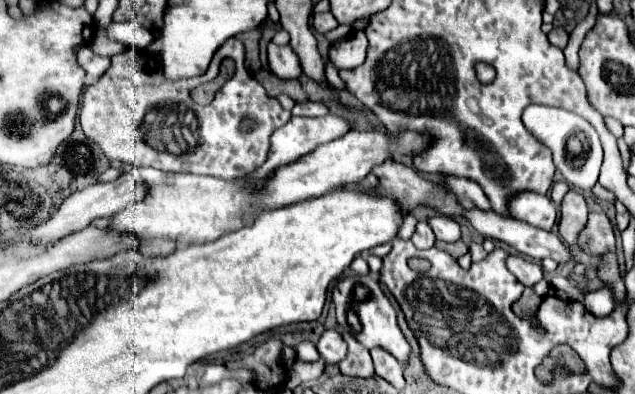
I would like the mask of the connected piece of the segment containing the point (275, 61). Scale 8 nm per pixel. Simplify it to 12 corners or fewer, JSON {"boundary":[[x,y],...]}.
{"boundary":[[268,43],[270,71],[298,79],[300,61],[288,45]]}

